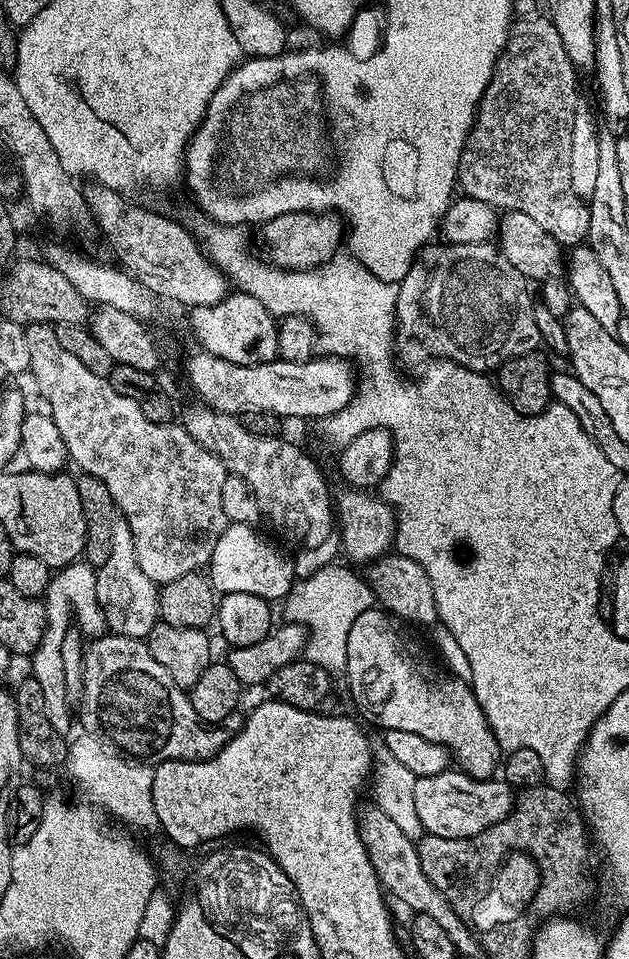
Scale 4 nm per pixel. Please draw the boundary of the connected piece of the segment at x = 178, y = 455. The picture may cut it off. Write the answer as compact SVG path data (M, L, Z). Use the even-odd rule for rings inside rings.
M27 325L26 342L30 349L30 376L36 379L48 403L47 411L58 426L71 463L76 463L81 473L98 478L106 490L110 490L117 513L126 518L130 534L134 534L138 566L142 566L146 578L163 586L174 582L174 578L182 578L182 574L200 572L210 562L214 546L218 546L218 538L222 538L222 530L226 530L230 523L226 510L222 510L224 464L214 453L200 446L184 426L176 422L159 424L148 420L139 399L119 393L109 377L86 370L86 366L82 366L82 362L58 342L53 325Z

